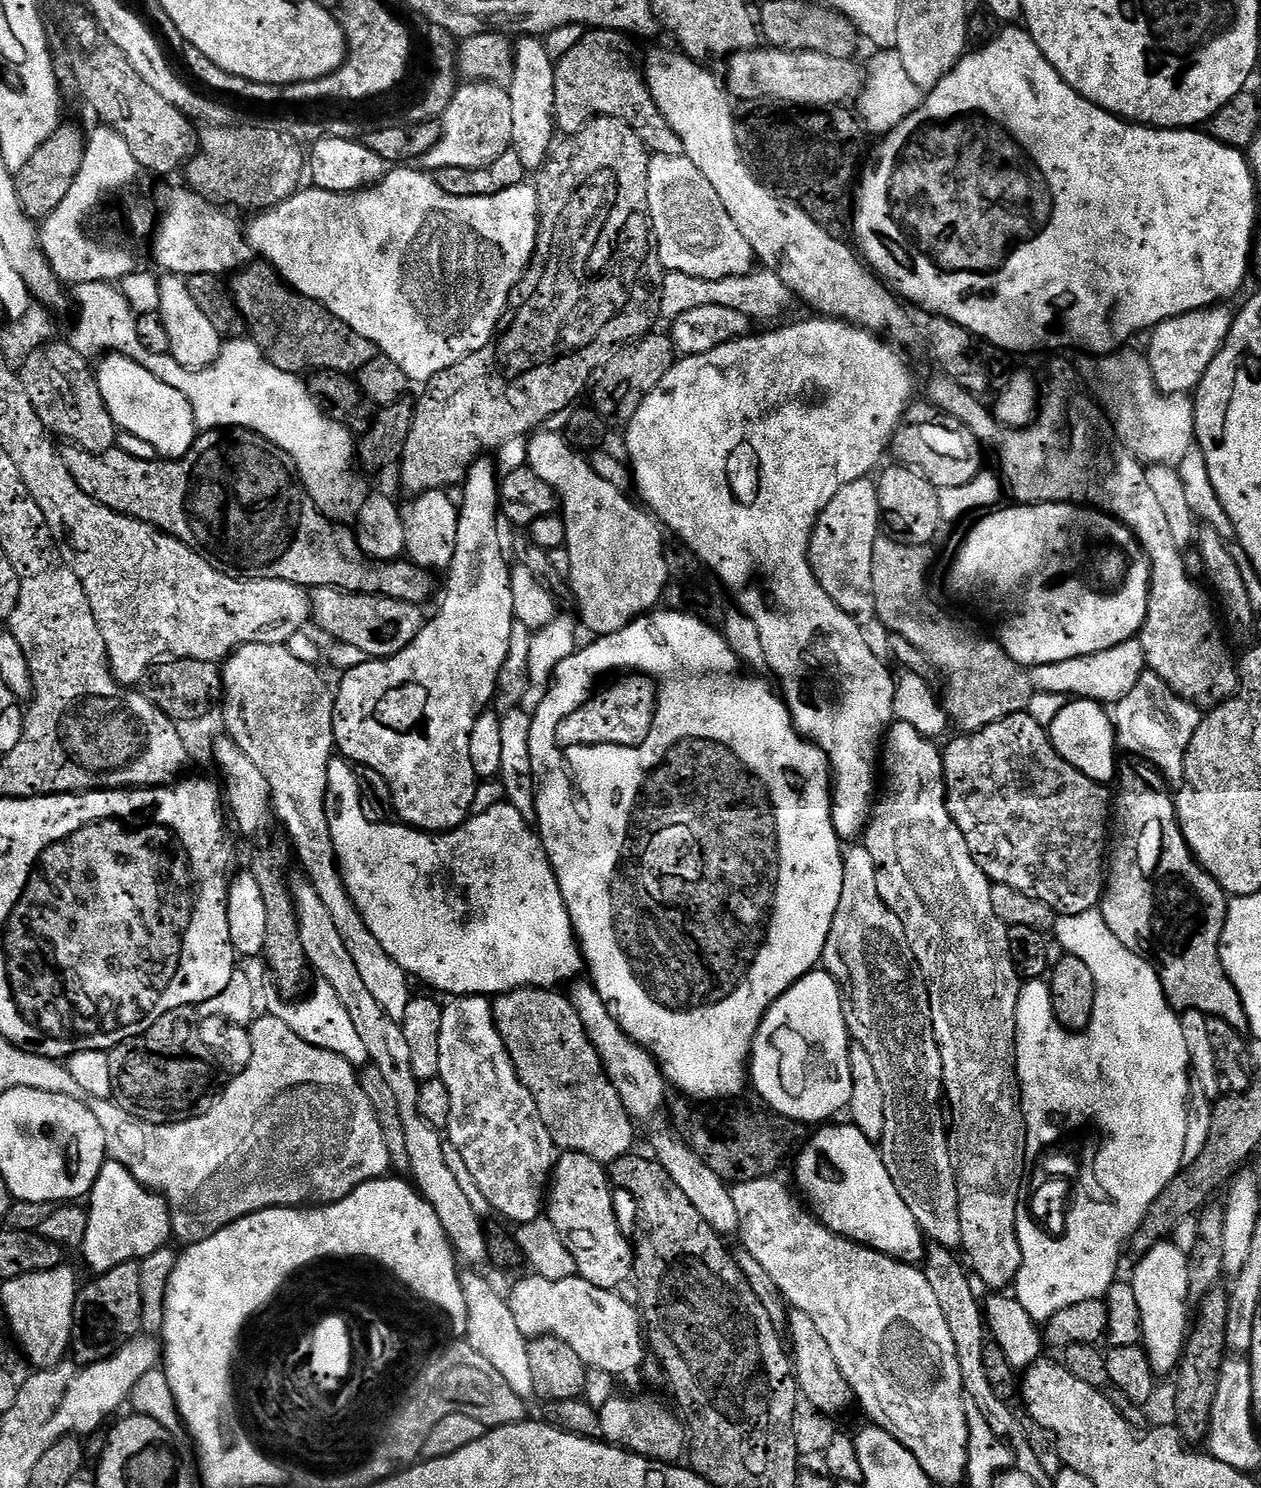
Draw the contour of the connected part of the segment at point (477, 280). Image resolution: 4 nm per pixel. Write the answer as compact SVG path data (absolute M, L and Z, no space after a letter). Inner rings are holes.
M396 166L382 177L379 184L362 188L358 192L331 192L315 186L306 188L296 191L281 204L276 204L267 212L261 212L255 217L256 252L260 255L257 257L271 264L289 288L330 310L330 314L346 322L346 326L362 334L362 338L370 338L370 342L374 342L377 350L389 356L400 367L402 374L406 374L412 382L416 380L426 382L434 378L434 374L442 374L442 370L462 362L462 358L492 343L497 335L500 319L506 310L510 294L516 283L523 278L528 263L536 252L536 235L540 229L540 207L536 189L531 183L510 186L510 190L502 190L502 194L490 194L482 198L454 198L446 194L446 190L438 187L435 179L427 171L417 170L412 166Z

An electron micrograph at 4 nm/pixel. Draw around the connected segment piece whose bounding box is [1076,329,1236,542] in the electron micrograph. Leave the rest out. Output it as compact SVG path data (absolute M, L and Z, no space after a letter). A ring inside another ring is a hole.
M1152 329L1138 331L1127 339L1127 349L1108 353L1107 356L1079 357L1076 368L1086 381L1094 382L1090 386L1095 394L1093 397L1108 417L1119 443L1145 466L1170 465L1178 468L1182 486L1186 486L1188 505L1190 510L1194 510L1197 521L1201 525L1209 524L1222 539L1235 541L1234 522L1230 522L1230 514L1226 514L1218 493L1214 491L1214 482L1210 482L1206 458L1195 446L1195 399L1189 393L1166 395L1158 390L1153 370L1144 355L1152 341Z

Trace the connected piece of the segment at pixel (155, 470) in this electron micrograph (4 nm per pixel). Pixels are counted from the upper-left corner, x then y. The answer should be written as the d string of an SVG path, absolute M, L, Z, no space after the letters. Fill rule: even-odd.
M243 430L201 431L197 435L196 441L190 446L188 453L178 460L169 460L167 458L139 460L138 458L130 458L130 454L126 454L117 447L105 452L88 452L85 448L64 446L59 449L59 453L66 464L66 468L73 475L74 481L78 482L78 486L87 496L92 496L99 504L106 506L110 510L120 512L124 516L133 516L136 520L153 524L161 532L177 536L186 546L190 546L190 550L194 550L194 554L198 554L203 560L210 562L210 566L214 566L214 570L224 572L227 576L274 578L282 582L297 584L299 588L305 590L339 588L341 592L359 592L361 596L385 596L386 598L394 598L395 600L418 605L423 605L425 603L424 599L432 592L433 573L429 569L420 568L417 564L413 564L404 558L387 561L373 560L365 556L356 540L355 531L351 527L343 528L340 525L343 523L321 514L306 495L304 488L294 479L293 469L286 463L285 457L254 432L245 432Z

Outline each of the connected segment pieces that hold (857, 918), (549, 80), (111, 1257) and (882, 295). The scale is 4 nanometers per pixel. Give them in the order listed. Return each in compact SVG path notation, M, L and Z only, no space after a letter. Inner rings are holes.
M863 846L849 848L852 849L844 852L842 898L838 898L838 910L826 938L822 968L838 982L849 1037L861 1044L866 1054L870 1054L874 1071L878 1073L882 1085L886 1098L886 1130L878 1147L886 1170L890 1170L890 1178L894 1178L894 1186L898 1186L902 1202L910 1206L910 1214L914 1214L925 1237L931 1243L956 1250L964 1242L960 1199L956 1185L956 1166L950 1147L950 1132L946 1127L946 1112L942 1107L946 1096L944 1067L932 1025L928 985L917 971L916 956L910 950L910 942L898 914L890 911L886 902L882 902L882 894L878 894L878 878L870 850Z
M545 45L514 46L513 78L508 87L513 111L511 140L512 150L518 154L526 172L539 171L554 146L556 127L552 112L555 72L554 60L549 56Z
M111 1158L105 1159L94 1182L86 1211L88 1225L82 1255L96 1274L109 1272L131 1260L142 1261L173 1239L172 1215L163 1196L145 1188L126 1166Z
M656 48L648 57L642 60L644 81L648 83L650 94L666 122L682 138L684 155L702 170L706 182L714 186L718 198L722 198L722 206L726 206L726 214L734 218L738 230L742 230L746 242L750 242L753 257L760 260L765 269L778 278L782 278L785 286L792 291L793 297L813 308L813 313L824 318L844 320L857 328L866 328L877 334L883 333L883 328L892 332L900 332L909 323L910 316L900 309L901 301L886 287L883 280L862 263L861 257L854 251L851 243L843 244L829 229L818 226L814 218L806 214L806 210L788 198L781 198L766 184L761 184L756 175L748 169L744 154L740 150L740 136L736 132L736 124L732 121L734 104L726 91L725 85L720 84L704 69L703 63L691 60L679 50L667 52L664 48Z

